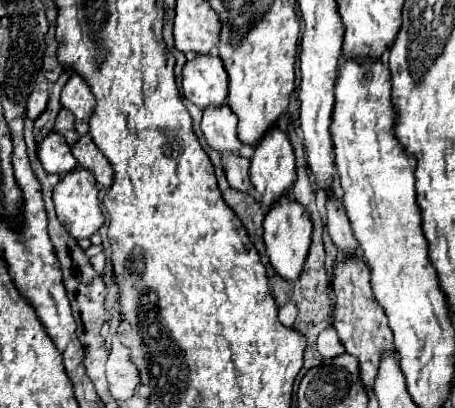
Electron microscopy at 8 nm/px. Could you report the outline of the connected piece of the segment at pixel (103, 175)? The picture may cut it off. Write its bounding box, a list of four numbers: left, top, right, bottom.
[72,135,114,189]

